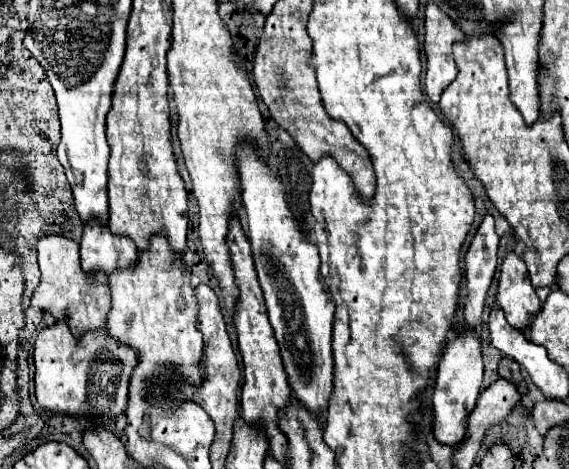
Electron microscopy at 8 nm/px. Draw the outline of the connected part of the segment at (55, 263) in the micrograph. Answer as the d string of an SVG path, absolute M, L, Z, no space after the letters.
M51 235L39 239L37 251L41 283L31 297L31 307L51 313L61 323L65 321L77 339L81 339L85 333L105 331L111 309L111 295L109 289L105 289L105 285L89 285L89 281L85 281L85 273L81 273L79 263L79 245L71 239Z

